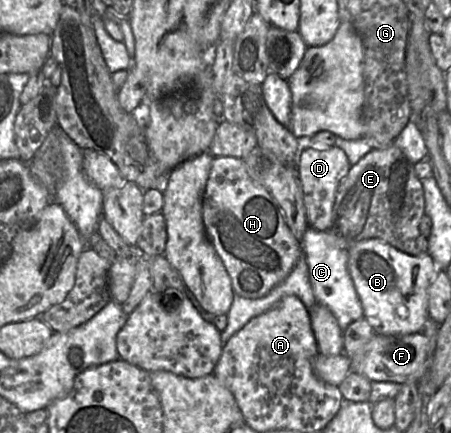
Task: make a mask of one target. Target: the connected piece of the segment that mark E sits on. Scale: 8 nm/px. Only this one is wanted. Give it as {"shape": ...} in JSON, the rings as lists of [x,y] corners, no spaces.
{"shape":[[[393,144],[372,149],[343,177],[337,187],[328,231],[349,249],[357,242],[378,238],[396,249],[417,256],[428,252],[428,238],[419,230],[425,198],[414,164]]]}

